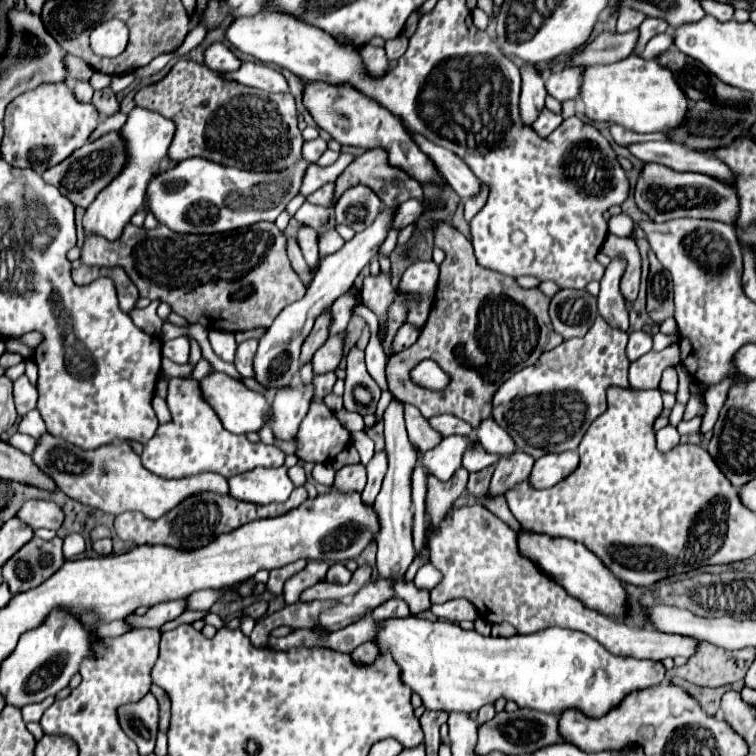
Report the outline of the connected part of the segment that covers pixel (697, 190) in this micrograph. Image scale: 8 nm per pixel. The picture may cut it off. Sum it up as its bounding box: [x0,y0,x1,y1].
[634,164,738,224]

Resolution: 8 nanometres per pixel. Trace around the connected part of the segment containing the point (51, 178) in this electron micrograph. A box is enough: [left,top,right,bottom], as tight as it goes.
[42,132,128,206]

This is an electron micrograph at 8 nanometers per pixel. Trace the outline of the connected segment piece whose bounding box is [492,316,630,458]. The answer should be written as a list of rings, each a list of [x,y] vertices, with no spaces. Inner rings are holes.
[[[598,316],[594,326],[588,330],[584,338],[564,340],[560,346],[544,352],[534,366],[528,366],[510,376],[494,394],[492,418],[512,436],[518,450],[534,458],[540,458],[550,452],[576,450],[588,426],[606,410],[606,390],[610,386],[630,388],[628,384],[630,360],[626,358],[626,342],[628,342],[626,332],[610,328],[604,322],[604,318]]]

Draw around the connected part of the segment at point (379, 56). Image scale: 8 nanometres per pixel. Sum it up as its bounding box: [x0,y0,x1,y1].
[336,36,388,78]

